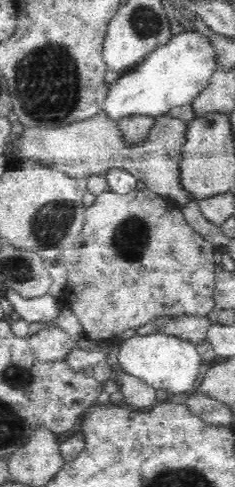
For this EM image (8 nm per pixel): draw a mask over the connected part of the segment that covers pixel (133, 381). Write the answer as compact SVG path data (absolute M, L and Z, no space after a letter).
M119 372L119 394L128 407L135 410L143 410L144 407L152 407L156 402L156 391L143 379L127 372Z

